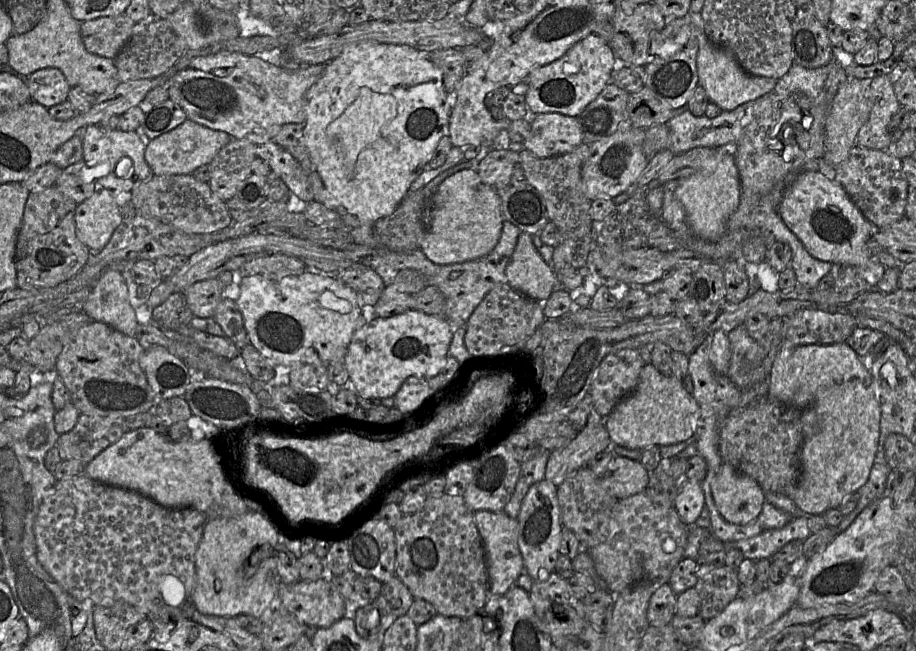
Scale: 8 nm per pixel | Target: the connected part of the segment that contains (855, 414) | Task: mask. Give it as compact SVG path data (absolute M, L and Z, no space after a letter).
M783 341L768 381L770 397L801 411L803 444L799 452L800 478L787 495L795 502L799 514L822 515L829 509L838 508L867 482L875 462L880 436L881 406L870 370L846 342L794 344Z

